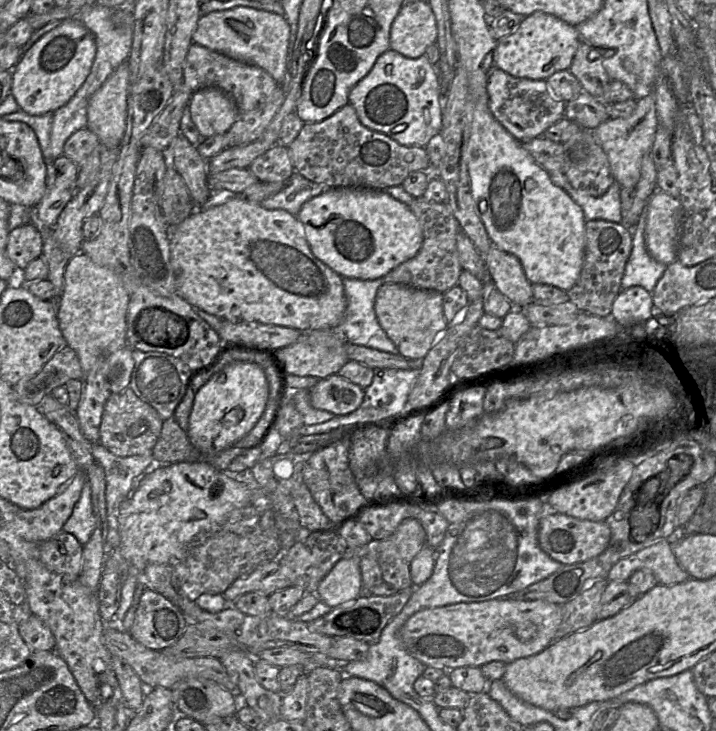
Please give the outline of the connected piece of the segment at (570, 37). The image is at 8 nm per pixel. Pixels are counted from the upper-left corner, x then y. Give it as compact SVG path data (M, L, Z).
M534 12L524 16L513 33L497 42L493 52L494 68L501 69L516 78L546 80L554 73L570 68L581 41L577 27L554 15Z

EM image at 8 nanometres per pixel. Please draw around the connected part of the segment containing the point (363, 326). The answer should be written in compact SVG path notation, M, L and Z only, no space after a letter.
M343 278L343 283L346 310L344 318L338 327L339 333L348 343L399 355L399 350L380 326L375 313L376 294L379 288L386 283L384 282L384 278L375 280Z

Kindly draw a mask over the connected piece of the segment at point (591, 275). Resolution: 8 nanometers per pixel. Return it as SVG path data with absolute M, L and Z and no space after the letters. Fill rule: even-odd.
M606 220L586 221L584 263L578 280L567 291L568 300L581 312L600 317L610 315L613 302L622 289L621 281L631 250L632 229Z

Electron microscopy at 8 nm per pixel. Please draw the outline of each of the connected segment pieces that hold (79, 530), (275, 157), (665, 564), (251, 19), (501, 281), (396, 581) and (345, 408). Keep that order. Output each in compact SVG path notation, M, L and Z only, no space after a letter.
M86 481L81 496L62 530L71 533L82 545L85 545L95 528L96 516L92 504L92 489L91 484Z
M282 144L272 146L248 167L258 182L287 182L295 172L288 148Z
M659 540L640 551L620 559L609 571L609 581L628 581L630 576L639 569L651 570L658 584L674 585L690 578L676 559L671 543Z
M235 7L201 15L192 41L234 60L264 69L287 93L289 37L290 26L284 16L251 7Z
M491 245L486 254L486 266L493 286L514 307L523 308L533 302L532 284L515 255Z
M407 518L390 537L371 540L367 545L367 554L379 564L383 581L401 591L413 585L411 563L425 545L426 533L421 523Z
M335 374L319 380L309 390L309 402L314 409L343 416L357 410L364 395L364 389Z

